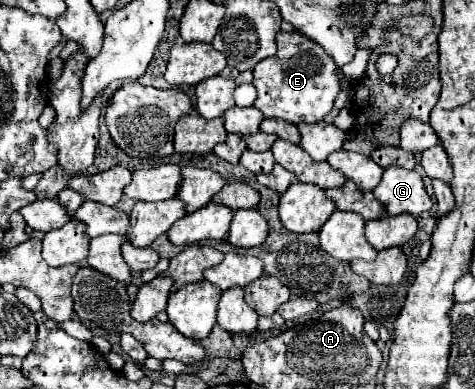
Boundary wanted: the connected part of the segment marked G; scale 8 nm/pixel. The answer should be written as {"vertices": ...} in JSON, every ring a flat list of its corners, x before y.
{"vertices":[[389,166,383,172,383,180,373,190,375,198,383,202,389,216,411,212,419,216,433,208,433,200,423,188,423,180,415,170]]}

